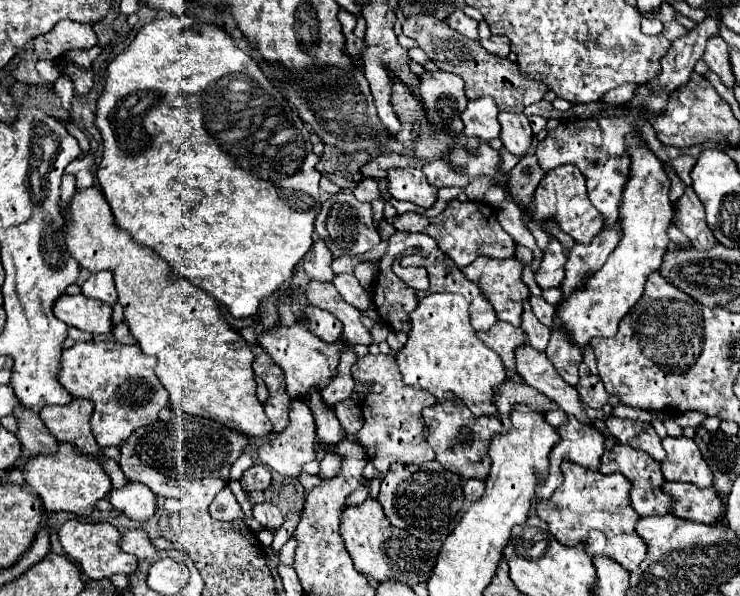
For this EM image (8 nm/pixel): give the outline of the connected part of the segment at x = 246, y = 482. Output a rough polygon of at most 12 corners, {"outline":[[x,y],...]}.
{"outline":[[248,468],[240,484],[246,492],[266,490],[270,470]]}

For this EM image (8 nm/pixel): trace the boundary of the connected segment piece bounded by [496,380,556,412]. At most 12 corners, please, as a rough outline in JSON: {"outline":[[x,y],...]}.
{"outline":[[506,380],[498,388],[498,412],[524,402],[534,410],[556,410],[528,384]]}

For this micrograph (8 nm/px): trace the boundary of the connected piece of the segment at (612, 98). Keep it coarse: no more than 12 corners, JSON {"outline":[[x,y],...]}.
{"outline":[[618,86],[604,94],[602,102],[622,106],[630,102],[636,86]]}

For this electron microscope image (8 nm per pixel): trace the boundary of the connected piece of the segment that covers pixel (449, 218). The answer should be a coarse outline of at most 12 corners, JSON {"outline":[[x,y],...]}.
{"outline":[[452,200],[436,218],[406,212],[398,230],[425,232],[458,268],[512,258],[516,242],[486,202]]}

